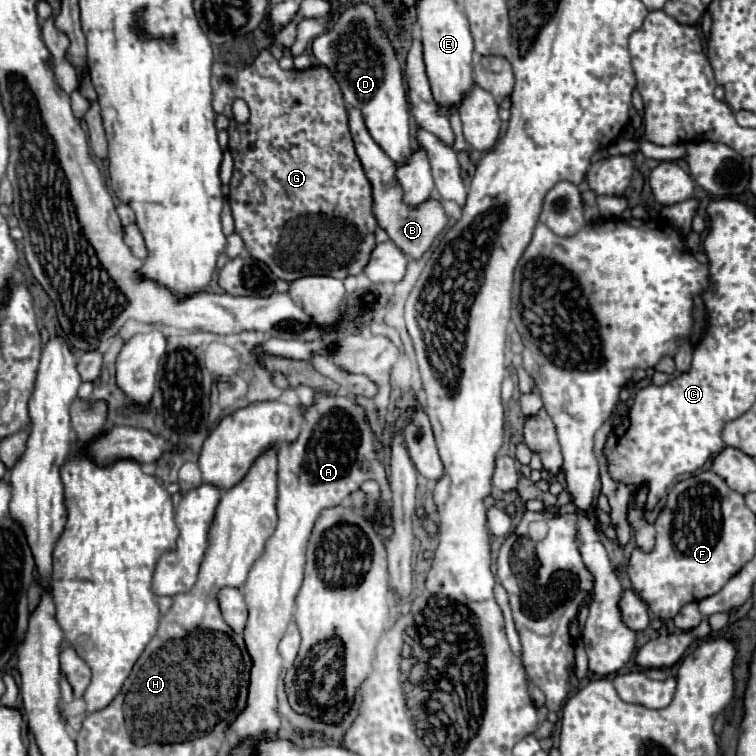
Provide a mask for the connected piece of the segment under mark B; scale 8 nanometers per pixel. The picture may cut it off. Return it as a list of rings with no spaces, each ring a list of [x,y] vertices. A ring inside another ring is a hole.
[[[350,109],[348,111],[348,119],[350,119],[350,133],[354,139],[354,147],[356,147],[356,155],[362,163],[362,169],[372,185],[372,213],[378,221],[378,227],[382,227],[390,241],[410,259],[418,261],[432,245],[432,241],[440,235],[440,231],[446,227],[448,223],[448,215],[444,217],[444,207],[442,201],[436,197],[426,199],[424,203],[420,203],[420,209],[404,203],[404,191],[400,187],[400,183],[396,181],[394,173],[396,173],[396,163],[382,151],[382,147],[370,137],[364,119],[360,115],[360,111]]]

